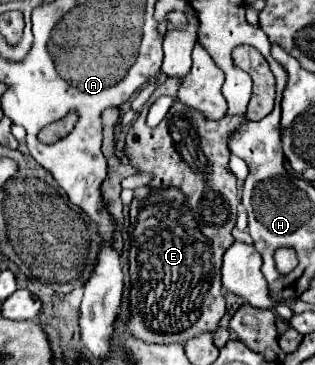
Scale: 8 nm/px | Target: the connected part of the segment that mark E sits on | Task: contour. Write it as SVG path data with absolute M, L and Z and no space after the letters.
M240 45L232 51L234 64L251 75L254 81L254 89L244 117L226 115L220 121L208 121L198 111L174 103L168 111L168 117L162 119L158 127L146 125L146 113L152 101L156 101L162 95L170 95L176 99L178 81L166 79L152 97L144 103L142 111L138 113L136 121L132 123L128 135L126 135L126 147L124 153L130 159L130 165L138 173L150 173L152 181L144 187L134 189L134 199L130 203L130 305L132 305L132 319L128 323L130 333L144 341L144 343L186 343L192 337L198 337L200 333L214 333L218 329L220 319L226 313L226 301L224 301L224 289L220 281L220 265L222 265L222 253L228 249L228 245L234 243L232 229L236 227L236 177L228 169L230 149L228 149L228 137L236 131L236 125L243 120L258 121L266 117L274 107L274 75L262 57L254 47Z

